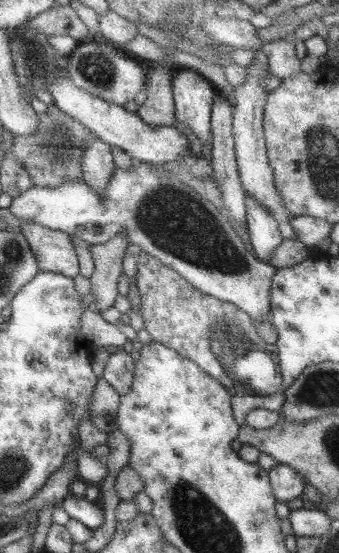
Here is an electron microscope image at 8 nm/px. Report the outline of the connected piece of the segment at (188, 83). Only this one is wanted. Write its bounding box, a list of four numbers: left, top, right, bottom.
[170,69,217,145]

